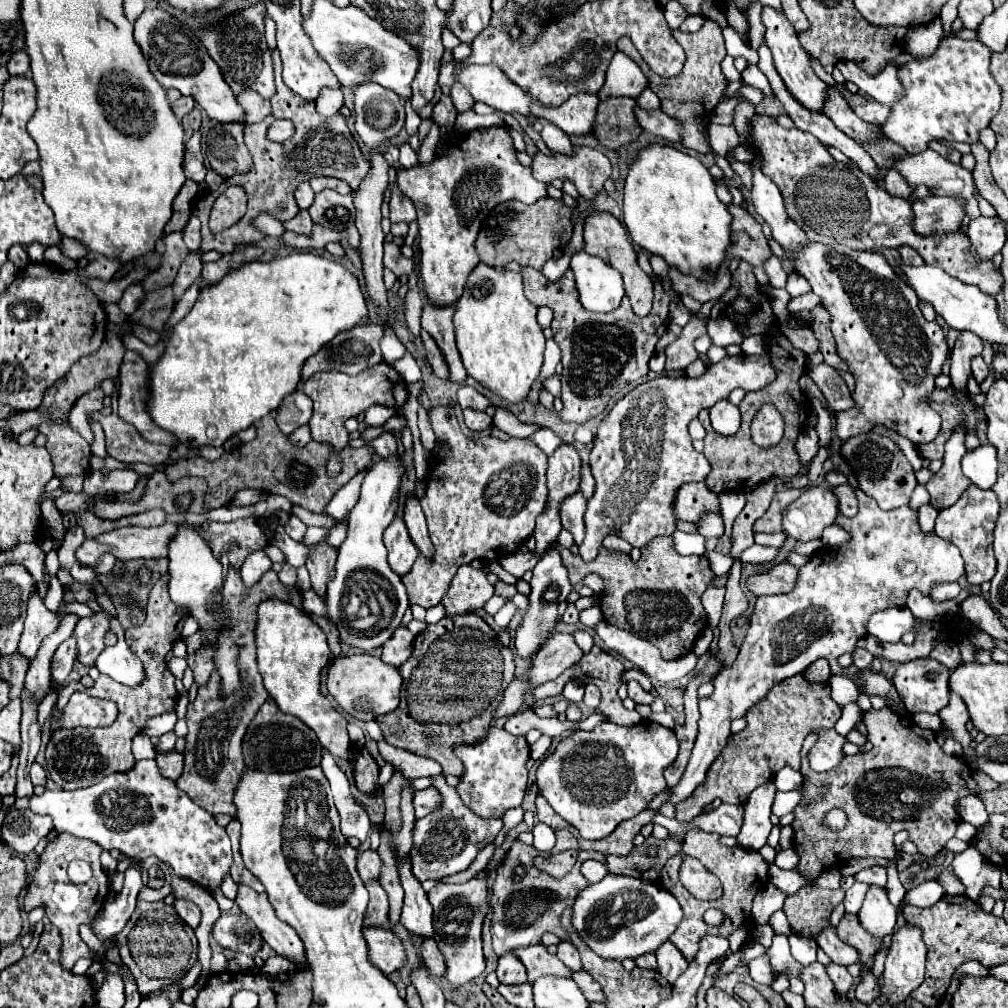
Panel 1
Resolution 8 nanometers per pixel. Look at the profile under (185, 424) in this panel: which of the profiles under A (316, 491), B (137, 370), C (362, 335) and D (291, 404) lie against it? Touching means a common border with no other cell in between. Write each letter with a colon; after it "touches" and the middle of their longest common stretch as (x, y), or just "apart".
A: touches (260, 418)
B: touches (147, 409)
C: touches (324, 345)
D: touches (286, 395)

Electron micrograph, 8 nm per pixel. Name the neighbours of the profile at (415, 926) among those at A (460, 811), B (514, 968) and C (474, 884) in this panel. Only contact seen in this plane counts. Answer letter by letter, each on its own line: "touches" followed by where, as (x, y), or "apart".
A: touches (412, 871)
B: apart
C: touches (433, 913)

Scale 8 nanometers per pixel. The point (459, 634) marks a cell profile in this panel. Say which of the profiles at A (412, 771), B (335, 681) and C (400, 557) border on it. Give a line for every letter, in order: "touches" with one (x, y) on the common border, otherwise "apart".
A: touches (415, 753)
B: touches (399, 696)
C: apart

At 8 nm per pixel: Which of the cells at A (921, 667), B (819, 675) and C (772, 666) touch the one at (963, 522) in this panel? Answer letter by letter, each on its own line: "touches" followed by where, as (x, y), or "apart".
A: apart
B: apart
C: touches (956, 546)

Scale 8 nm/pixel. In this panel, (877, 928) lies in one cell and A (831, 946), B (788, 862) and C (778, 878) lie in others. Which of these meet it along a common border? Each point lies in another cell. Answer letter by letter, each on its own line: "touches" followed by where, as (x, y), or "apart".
A: apart
B: apart
C: apart

